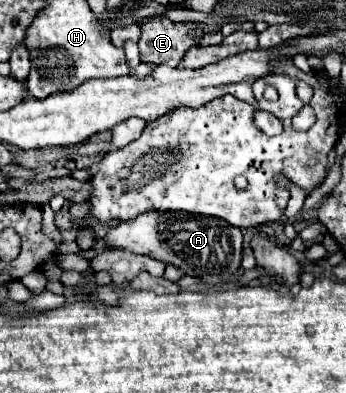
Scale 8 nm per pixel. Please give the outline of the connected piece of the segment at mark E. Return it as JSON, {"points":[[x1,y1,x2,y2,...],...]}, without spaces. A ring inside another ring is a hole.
{"points":[[151,20,141,24,141,60,167,66,179,64,185,52,199,44,189,38,191,28,195,28,195,24,175,24,171,20]]}

